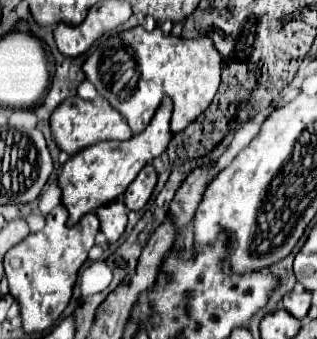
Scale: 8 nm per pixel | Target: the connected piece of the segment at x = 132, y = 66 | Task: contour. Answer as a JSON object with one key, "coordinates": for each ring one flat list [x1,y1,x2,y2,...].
{"coordinates":[[143,26,123,34,109,34,101,38,91,56,83,64,83,72,97,92,127,120,133,134,139,134,151,122,155,110,165,96,173,102,171,132,183,132,195,122,211,104,221,84,221,56,213,42,205,36,197,40,183,40,163,36,159,28,145,32]]}

